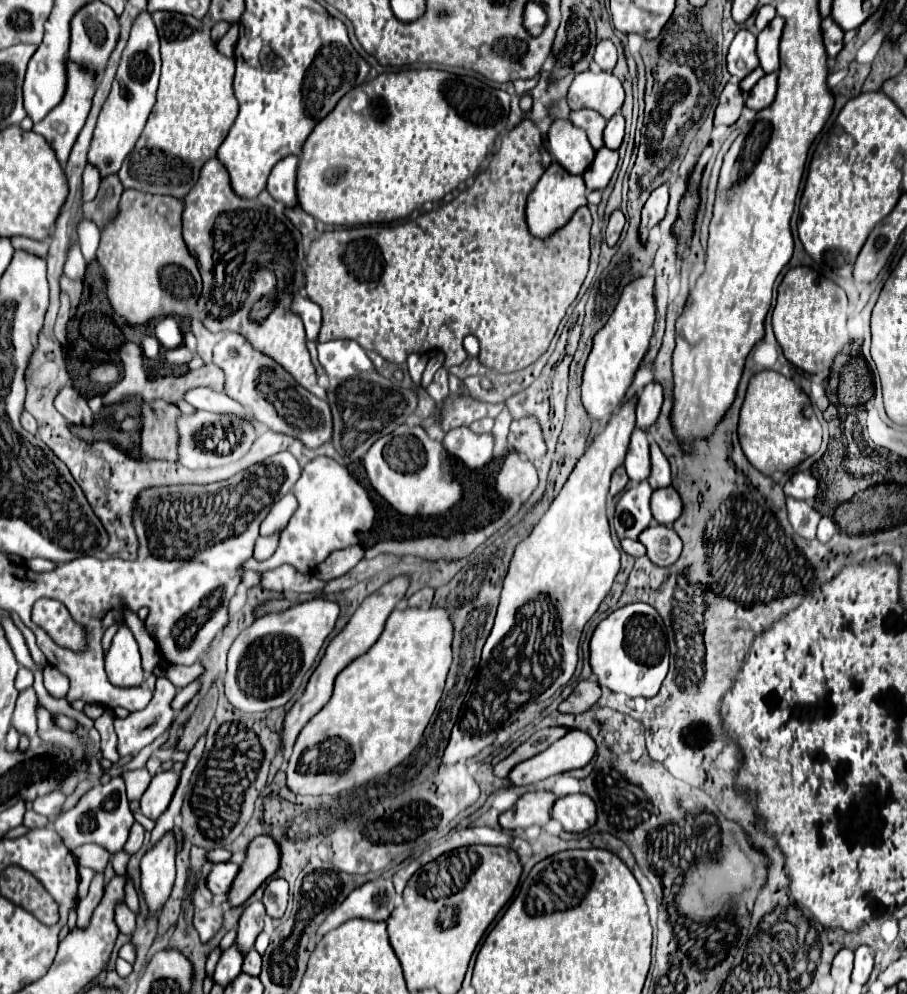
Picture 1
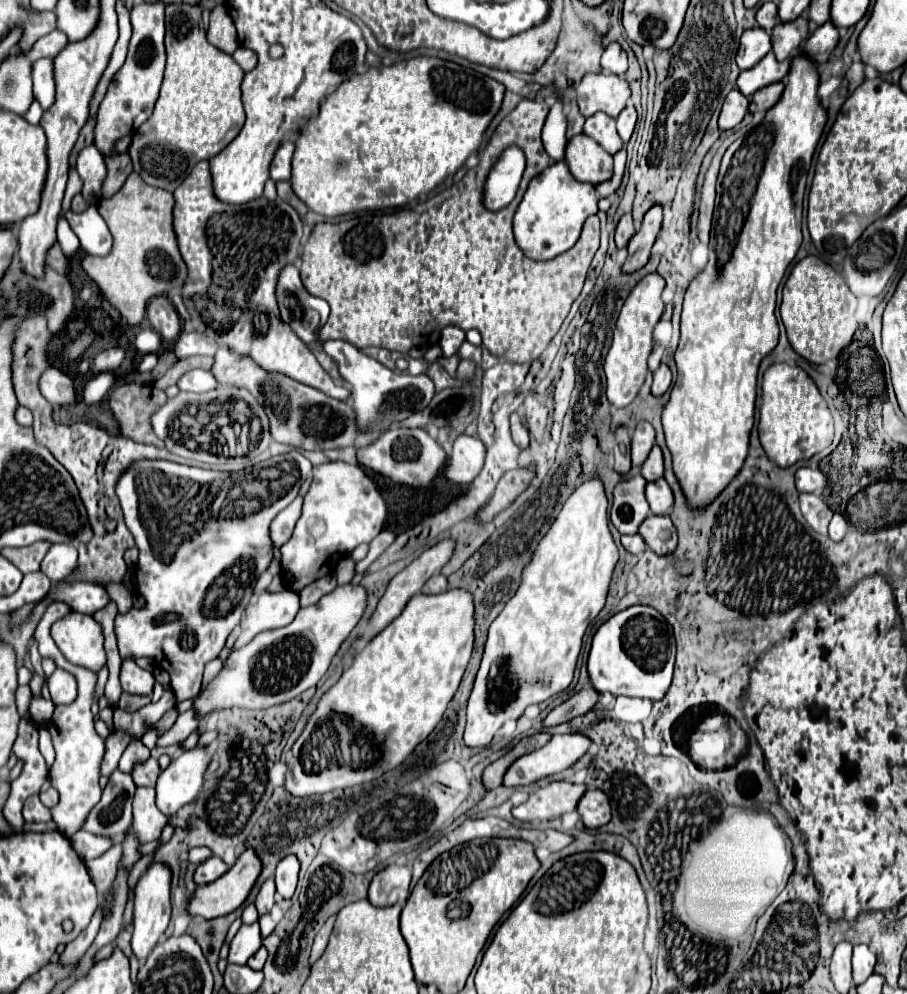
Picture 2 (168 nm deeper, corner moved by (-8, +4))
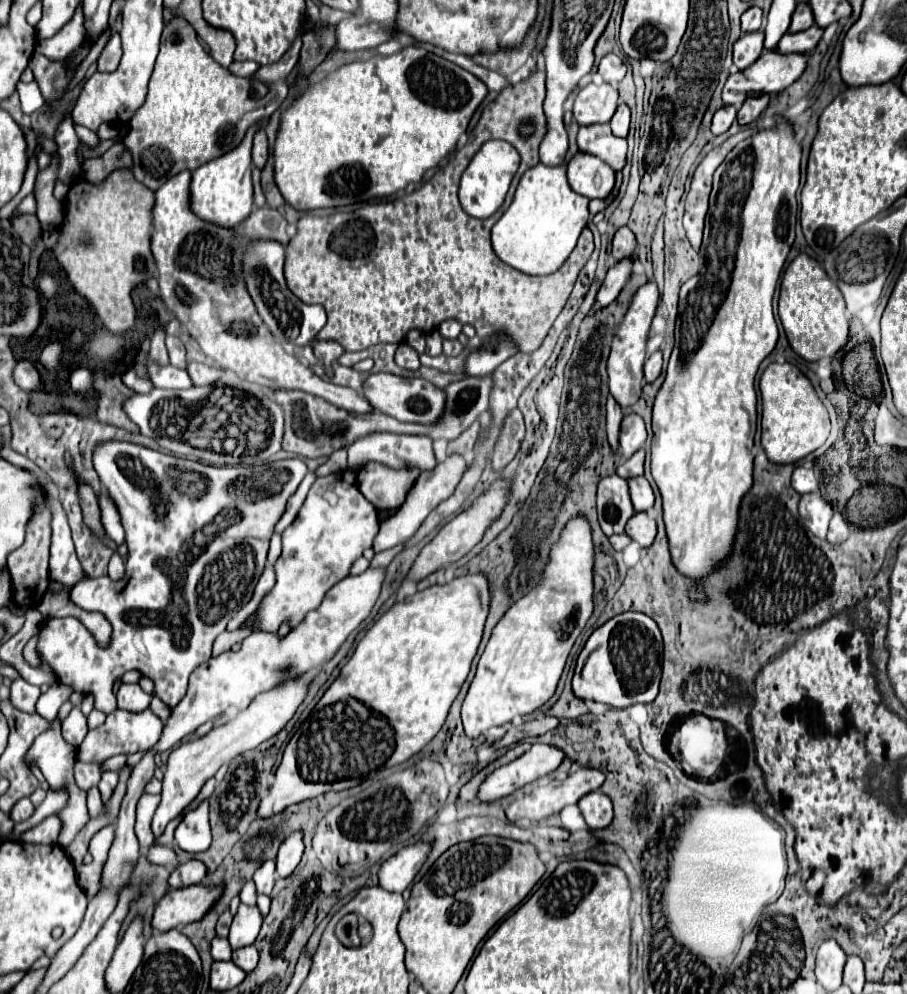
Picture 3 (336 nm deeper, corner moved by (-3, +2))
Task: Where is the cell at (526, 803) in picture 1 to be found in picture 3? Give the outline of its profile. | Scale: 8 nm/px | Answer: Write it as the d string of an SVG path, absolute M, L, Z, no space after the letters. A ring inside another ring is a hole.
M579 768L565 780L551 780L545 786L533 788L533 792L515 800L507 810L507 818L517 822L529 818L533 822L561 812L569 804L577 804L587 792L599 790L605 782L605 774L595 768Z

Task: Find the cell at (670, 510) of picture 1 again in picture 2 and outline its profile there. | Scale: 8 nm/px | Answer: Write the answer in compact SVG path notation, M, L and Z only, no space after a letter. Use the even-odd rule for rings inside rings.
M662 478L646 486L646 500L650 502L652 514L668 514L674 506L674 492L668 486L668 482Z

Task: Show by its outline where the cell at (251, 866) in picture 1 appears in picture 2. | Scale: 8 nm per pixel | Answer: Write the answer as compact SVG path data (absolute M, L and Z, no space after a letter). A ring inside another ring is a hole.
M246 848L240 858L236 860L236 864L226 872L226 876L218 878L218 882L212 882L212 884L206 884L206 886L200 886L196 890L196 896L192 896L190 904L188 904L188 912L192 916L202 916L202 918L218 918L218 916L226 916L230 912L234 912L236 908L240 908L244 904L244 900L248 898L256 878L260 876L262 872L262 860L258 858L258 854L254 852L254 848Z

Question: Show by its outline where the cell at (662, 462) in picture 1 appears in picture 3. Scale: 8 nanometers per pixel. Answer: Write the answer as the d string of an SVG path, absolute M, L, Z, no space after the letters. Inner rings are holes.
M641 448L631 458L627 458L623 464L617 466L617 476L621 476L621 478L643 476L643 462L645 462L645 452Z

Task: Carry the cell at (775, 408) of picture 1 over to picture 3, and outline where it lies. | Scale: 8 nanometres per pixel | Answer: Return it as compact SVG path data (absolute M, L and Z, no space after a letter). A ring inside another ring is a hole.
M789 362L769 364L761 376L759 390L763 400L761 444L769 460L773 460L773 464L797 462L813 450L817 450L819 446L823 446L831 430L829 414L823 402L819 400L813 384L797 366Z

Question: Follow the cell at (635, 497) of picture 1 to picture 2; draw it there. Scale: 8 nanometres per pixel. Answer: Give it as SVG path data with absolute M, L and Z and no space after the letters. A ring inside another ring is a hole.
M636 474L634 478L622 480L614 488L614 502L610 508L610 520L618 528L618 532L620 534L638 534L638 526L648 518L648 514L650 514L650 506L646 502L646 478L642 478L642 474Z

